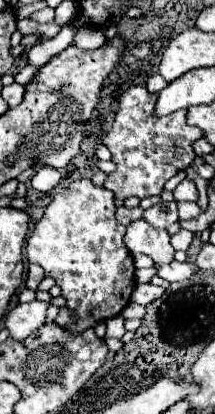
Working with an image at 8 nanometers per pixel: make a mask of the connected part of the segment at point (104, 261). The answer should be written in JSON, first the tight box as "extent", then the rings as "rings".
{"extent":[27,179,135,333],"rings":[[[89,179],[71,183],[47,205],[45,215],[27,241],[27,259],[41,265],[45,275],[55,279],[67,307],[77,315],[77,321],[67,325],[65,331],[83,333],[119,315],[129,303],[135,289],[135,267],[123,235],[125,227],[115,219],[113,193],[93,185]]]}

